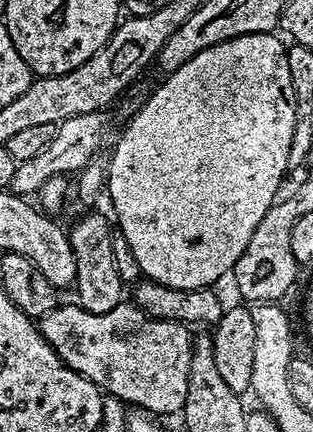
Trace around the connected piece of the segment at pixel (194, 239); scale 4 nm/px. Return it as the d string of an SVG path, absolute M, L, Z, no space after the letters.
M260 32L247 34L239 38L231 38L227 42L219 42L191 58L179 70L168 73L165 81L145 100L145 105L129 120L129 125L121 132L117 145L113 148L113 157L107 163L107 196L113 203L112 215L119 227L119 235L127 238L127 246L131 246L131 254L135 254L135 262L139 262L144 279L154 280L163 286L171 286L180 292L194 292L197 288L216 285L220 276L228 277L233 271L235 262L239 262L239 254L247 250L247 242L251 242L251 234L255 234L255 226L263 219L263 214L278 199L277 191L281 188L281 179L290 171L287 154L291 154L291 134L295 134L295 118L297 103L295 90L291 86L291 70L287 67L287 44L280 35Z

